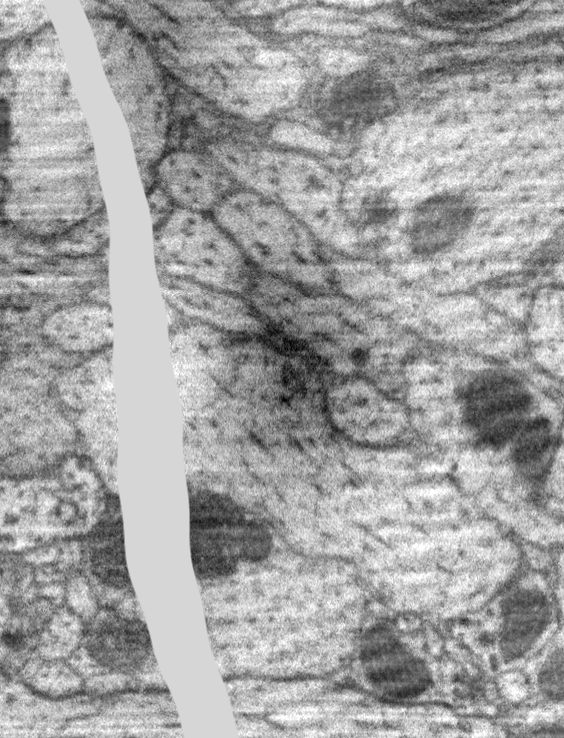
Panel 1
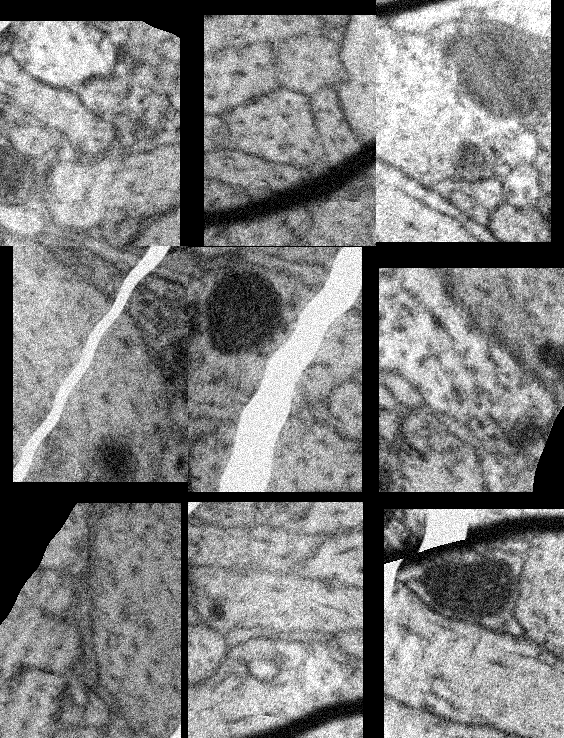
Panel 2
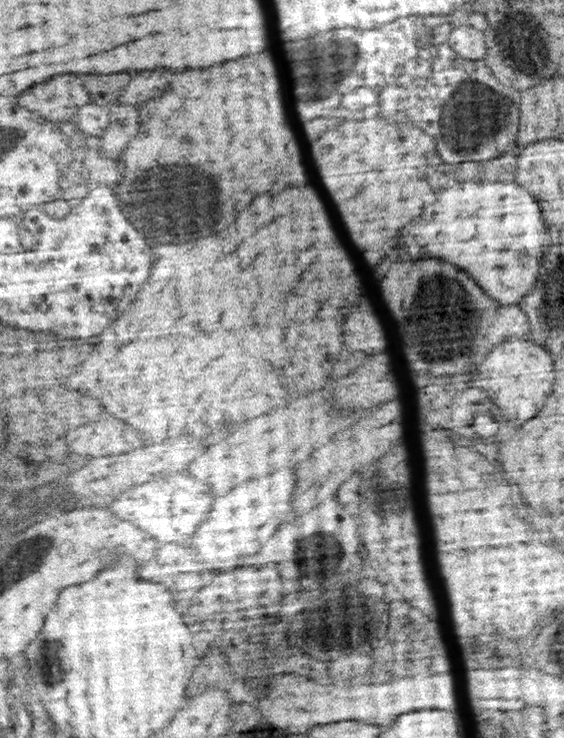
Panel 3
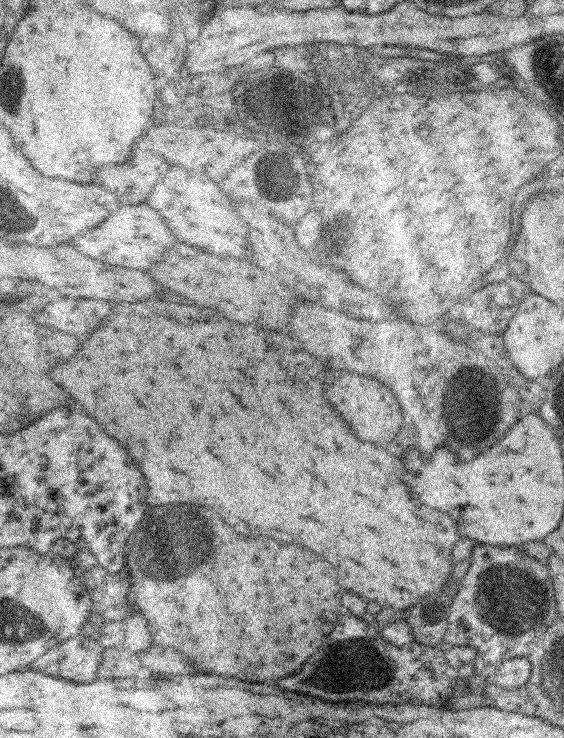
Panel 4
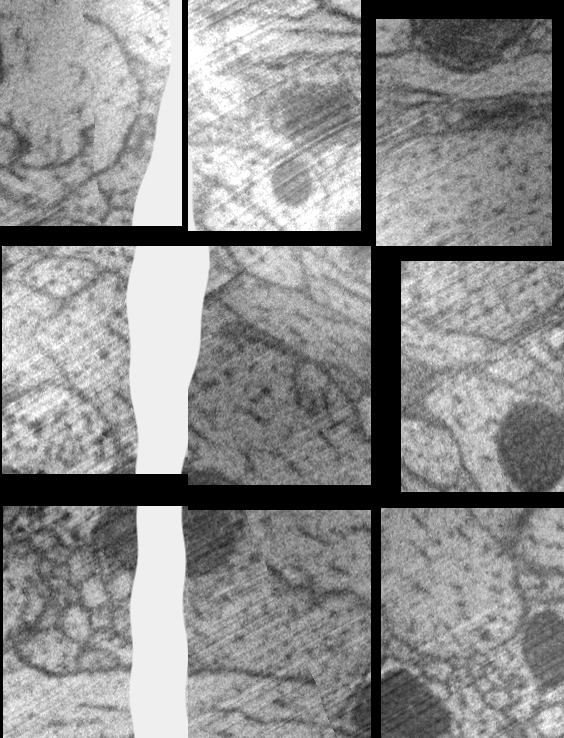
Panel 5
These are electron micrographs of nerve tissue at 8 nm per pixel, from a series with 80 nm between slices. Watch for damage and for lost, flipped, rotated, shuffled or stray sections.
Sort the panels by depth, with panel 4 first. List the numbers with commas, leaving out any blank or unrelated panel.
4, 3, 5, 2, 1

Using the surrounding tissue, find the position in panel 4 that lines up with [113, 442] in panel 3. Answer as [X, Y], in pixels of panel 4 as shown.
[94, 312]

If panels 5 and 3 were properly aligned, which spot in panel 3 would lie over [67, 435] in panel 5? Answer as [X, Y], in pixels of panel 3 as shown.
[95, 278]

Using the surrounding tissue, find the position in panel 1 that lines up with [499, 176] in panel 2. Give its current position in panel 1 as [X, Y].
[90, 640]

